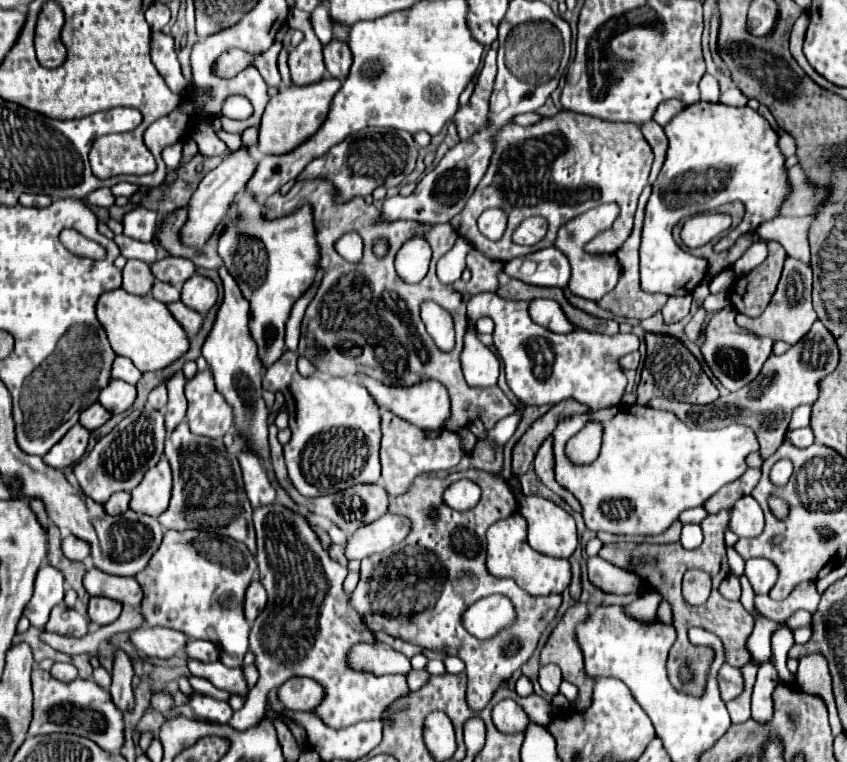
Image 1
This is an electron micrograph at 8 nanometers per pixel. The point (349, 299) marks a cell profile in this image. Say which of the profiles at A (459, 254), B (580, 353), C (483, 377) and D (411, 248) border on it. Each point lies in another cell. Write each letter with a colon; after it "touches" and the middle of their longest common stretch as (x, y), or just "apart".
A: touches (439, 259)
B: touches (466, 312)
C: touches (461, 366)
D: touches (429, 261)

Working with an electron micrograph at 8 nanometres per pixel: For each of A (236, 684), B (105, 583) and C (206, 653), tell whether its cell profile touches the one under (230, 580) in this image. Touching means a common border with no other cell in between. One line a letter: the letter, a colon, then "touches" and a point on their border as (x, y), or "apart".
A: touches (228, 666)
B: touches (141, 590)
C: touches (210, 641)

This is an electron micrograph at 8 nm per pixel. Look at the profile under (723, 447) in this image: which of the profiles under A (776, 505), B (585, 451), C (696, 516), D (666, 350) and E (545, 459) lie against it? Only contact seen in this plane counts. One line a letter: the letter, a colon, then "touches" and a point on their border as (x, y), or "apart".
A: apart
B: touches (597, 453)
C: touches (690, 508)
D: touches (641, 405)
E: touches (556, 478)

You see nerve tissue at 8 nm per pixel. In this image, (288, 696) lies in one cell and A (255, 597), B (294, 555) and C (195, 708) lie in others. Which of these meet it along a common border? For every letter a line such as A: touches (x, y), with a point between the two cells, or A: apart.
A: apart
B: touches (312, 679)
C: apart

